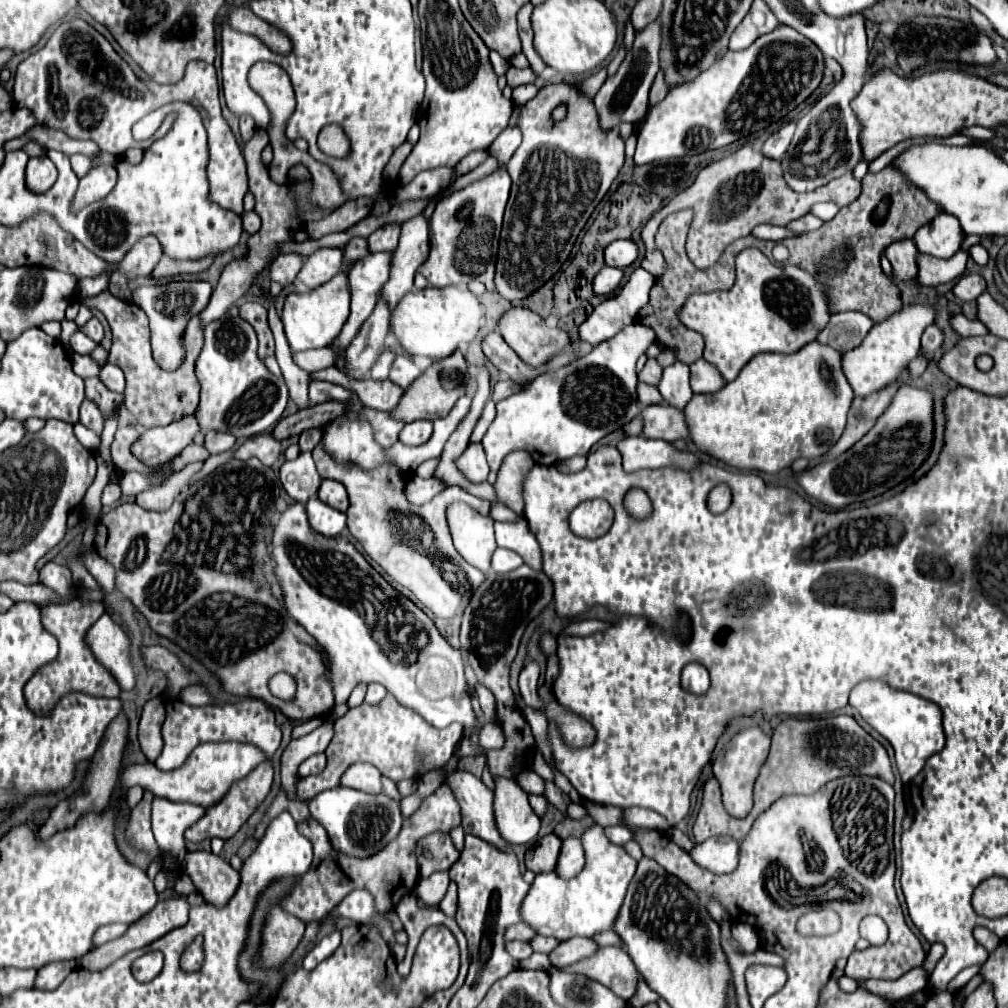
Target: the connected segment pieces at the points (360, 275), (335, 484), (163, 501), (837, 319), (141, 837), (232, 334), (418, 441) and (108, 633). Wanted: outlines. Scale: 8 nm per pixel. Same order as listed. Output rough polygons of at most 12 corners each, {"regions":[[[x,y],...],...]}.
{"regions":[[[391,251],[369,253],[349,271],[351,315],[333,339],[335,367],[373,313]],[[323,479],[317,495],[329,507],[347,511],[347,491],[339,481]],[[203,463],[177,471],[161,487],[137,495],[137,505],[165,511]],[[855,311],[831,315],[817,341],[845,353],[873,323]],[[153,793],[131,811],[127,837],[137,849],[159,855],[151,827]],[[241,317],[205,327],[201,429],[241,439],[285,411]],[[413,421],[401,429],[403,445],[423,445],[433,433],[431,421]],[[107,613],[85,643],[122,690],[135,686],[129,639]]]}

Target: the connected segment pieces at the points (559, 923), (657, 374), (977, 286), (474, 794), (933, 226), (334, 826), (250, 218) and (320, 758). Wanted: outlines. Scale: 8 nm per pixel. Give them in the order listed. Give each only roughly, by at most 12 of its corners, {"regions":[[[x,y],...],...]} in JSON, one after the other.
{"regions":[[[601,825],[583,871],[539,873],[521,921],[559,941],[613,927],[637,861]],[[647,359],[639,379],[659,385],[661,367],[655,359]],[[979,273],[959,277],[953,293],[976,300],[987,289]],[[461,769],[443,783],[459,797],[465,833],[507,851],[495,827],[493,791]],[[939,213],[913,237],[931,257],[953,257],[963,241],[959,221]],[[333,787],[311,817],[363,859],[401,831],[399,801]],[[255,211],[241,215],[247,233],[257,233],[261,217]],[[325,753],[307,757],[299,775],[319,775],[325,769]]]}

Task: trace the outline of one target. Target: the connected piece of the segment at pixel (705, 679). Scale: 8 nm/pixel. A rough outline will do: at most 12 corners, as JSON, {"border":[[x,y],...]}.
{"border":[[701,663],[683,667],[683,689],[703,695],[709,673]]}

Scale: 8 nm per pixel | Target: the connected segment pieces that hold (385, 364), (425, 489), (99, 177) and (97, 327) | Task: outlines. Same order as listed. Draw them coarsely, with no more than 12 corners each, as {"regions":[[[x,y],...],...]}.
{"regions":[[[383,351],[371,369],[371,379],[387,379],[395,353]],[[409,475],[405,497],[413,505],[427,503],[445,485],[437,479]],[[113,166],[92,168],[79,180],[73,211],[103,199],[116,185]],[[97,317],[81,327],[81,331],[96,343],[105,334]]]}

